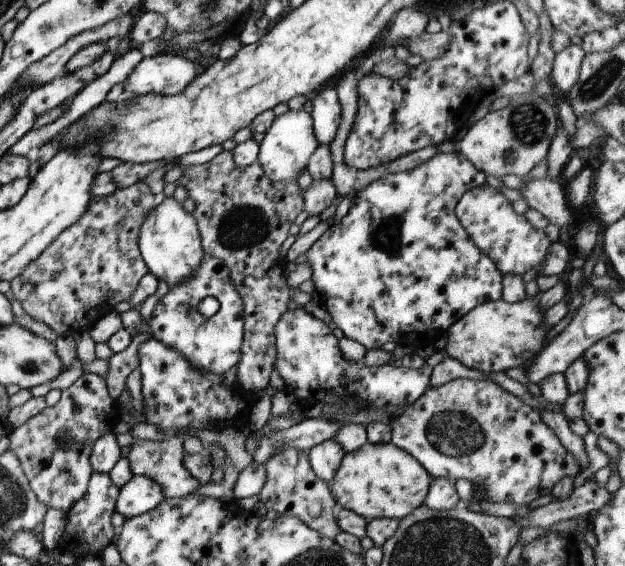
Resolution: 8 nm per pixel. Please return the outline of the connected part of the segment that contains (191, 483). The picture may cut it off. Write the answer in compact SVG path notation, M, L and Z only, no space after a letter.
M174 436L163 441L139 439L138 442L131 444L126 460L134 475L147 476L156 484L160 484L165 498L182 498L196 493L196 488L200 485L200 482L193 478L182 462L182 456L184 456L182 442L181 438L174 438Z

